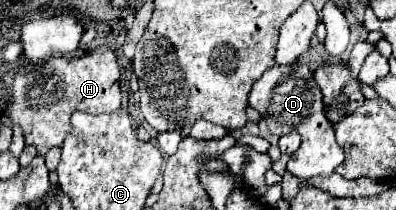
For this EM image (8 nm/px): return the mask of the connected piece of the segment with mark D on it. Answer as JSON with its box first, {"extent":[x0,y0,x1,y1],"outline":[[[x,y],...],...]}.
{"extent":[250,65,344,183],"outline":[[[280,65],[266,71],[266,75],[262,75],[262,79],[258,79],[250,91],[250,107],[262,115],[274,135],[288,135],[292,131],[300,133],[302,143],[300,149],[290,157],[288,171],[302,183],[310,181],[312,177],[330,177],[344,161],[344,149],[334,139],[334,127],[324,115],[320,89],[306,65]]]}

